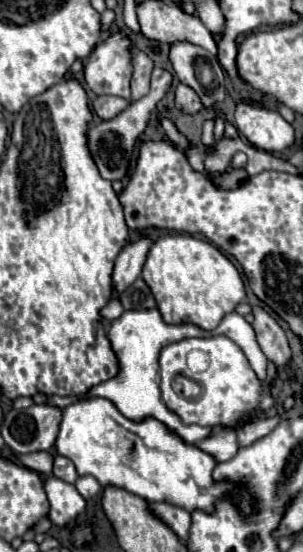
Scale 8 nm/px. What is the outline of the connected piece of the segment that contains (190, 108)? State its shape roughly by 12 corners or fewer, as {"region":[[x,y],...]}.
{"region":[[185,84],[175,88],[175,108],[183,114],[203,110],[199,96]]}

